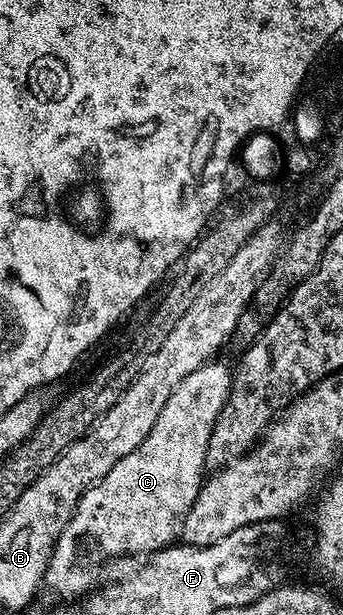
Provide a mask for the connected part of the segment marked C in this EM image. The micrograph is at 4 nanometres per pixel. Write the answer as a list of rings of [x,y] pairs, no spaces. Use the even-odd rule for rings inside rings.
[[[169,397],[167,403],[163,403],[163,411],[159,411],[159,419],[155,419],[155,427],[151,427],[147,439],[143,439],[143,443],[139,443],[139,447],[135,447],[131,455],[123,455],[123,459],[119,459],[119,463],[115,463],[115,467],[111,467],[111,471],[107,471],[103,479],[96,481],[82,495],[77,509],[63,527],[53,554],[49,557],[43,582],[46,590],[49,588],[57,597],[84,598],[94,592],[93,568],[100,561],[109,561],[112,557],[129,557],[132,553],[152,555],[178,540],[181,518],[191,507],[203,484],[201,469],[206,468],[205,456],[211,431],[215,427],[215,409],[209,409],[209,413],[193,409],[201,405],[203,403],[191,403],[189,399],[181,403],[181,399],[173,401]]]

